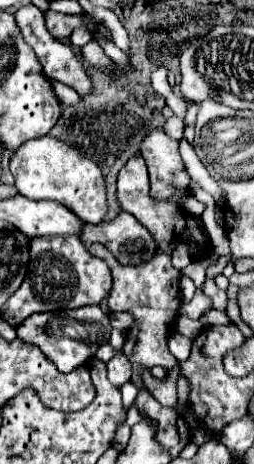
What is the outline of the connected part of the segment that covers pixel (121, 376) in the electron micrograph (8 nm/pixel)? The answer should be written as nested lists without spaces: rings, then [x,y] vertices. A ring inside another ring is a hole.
[[[117,353],[109,363],[107,363],[107,377],[115,387],[121,387],[131,379],[131,365],[125,353]]]

